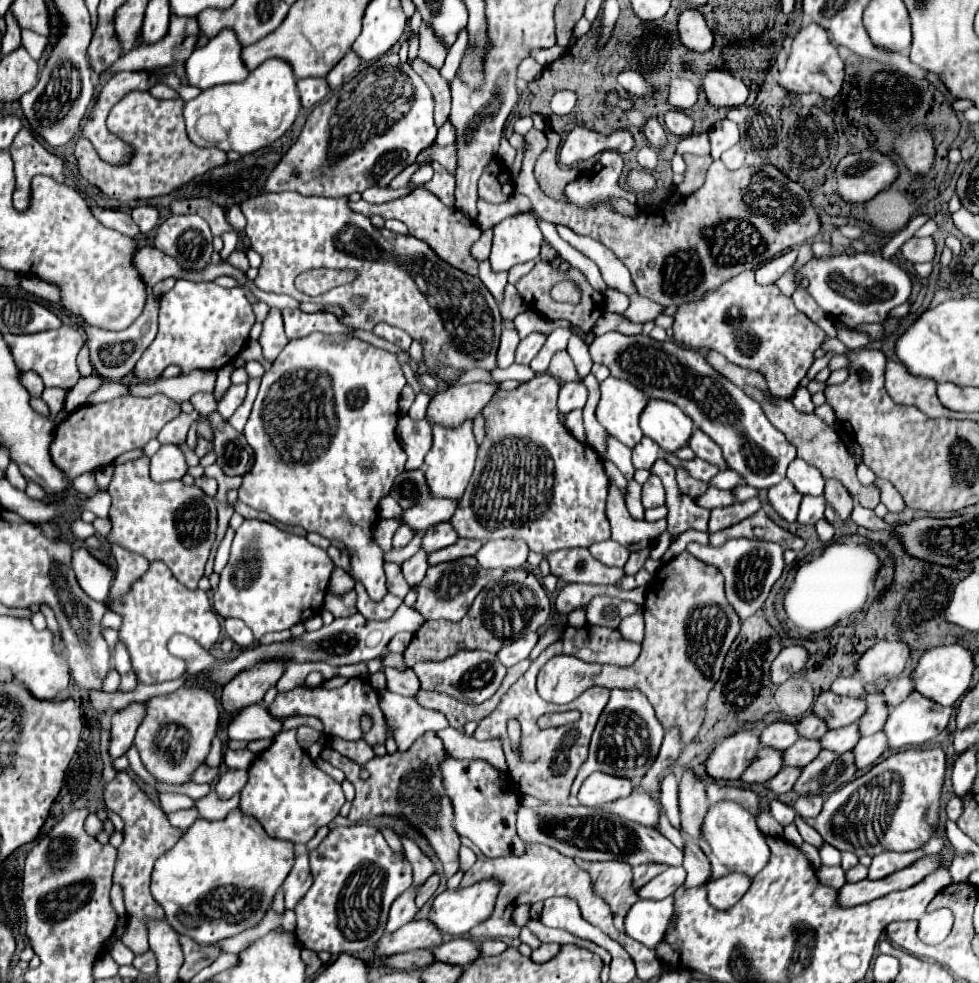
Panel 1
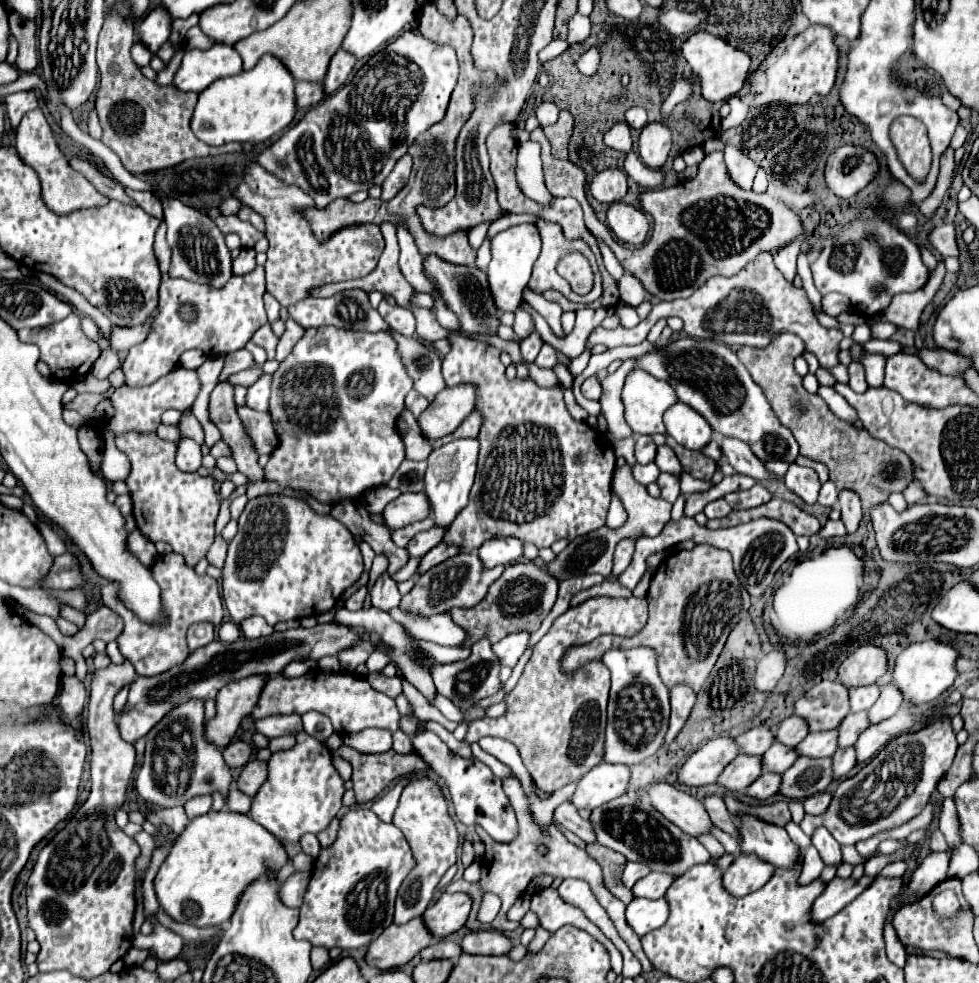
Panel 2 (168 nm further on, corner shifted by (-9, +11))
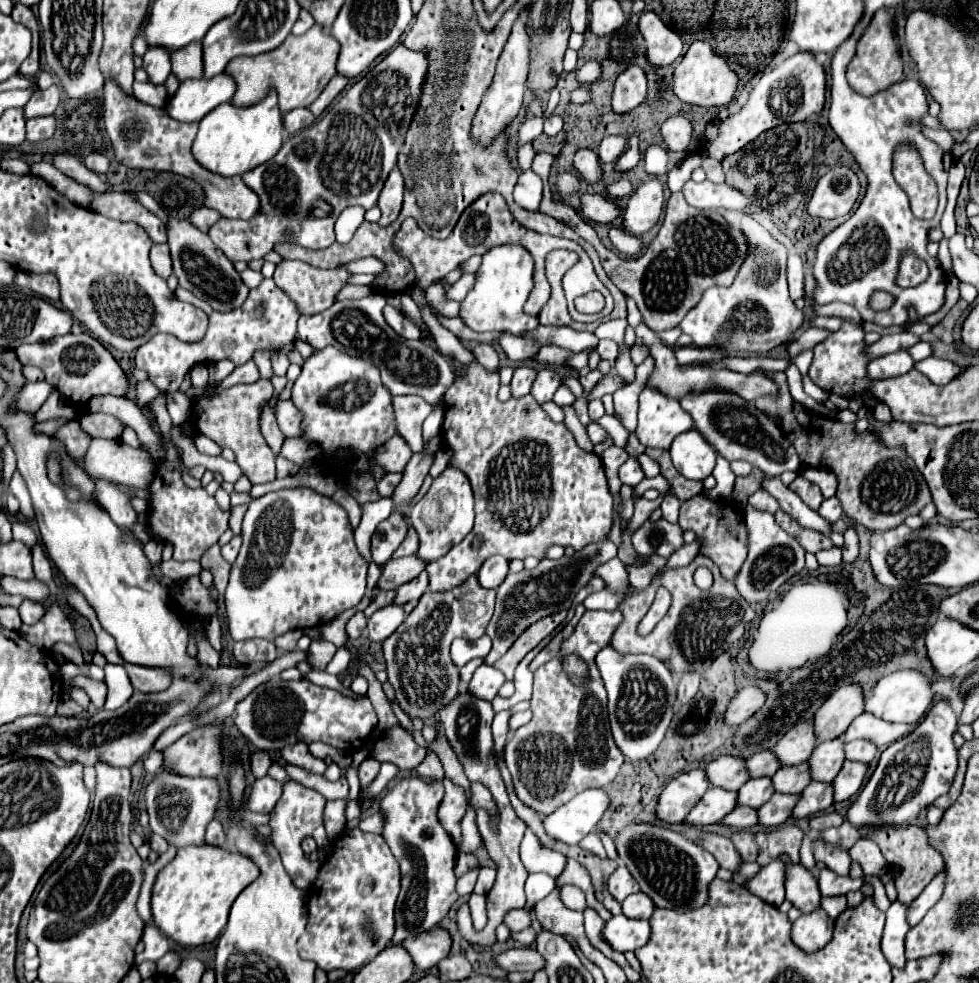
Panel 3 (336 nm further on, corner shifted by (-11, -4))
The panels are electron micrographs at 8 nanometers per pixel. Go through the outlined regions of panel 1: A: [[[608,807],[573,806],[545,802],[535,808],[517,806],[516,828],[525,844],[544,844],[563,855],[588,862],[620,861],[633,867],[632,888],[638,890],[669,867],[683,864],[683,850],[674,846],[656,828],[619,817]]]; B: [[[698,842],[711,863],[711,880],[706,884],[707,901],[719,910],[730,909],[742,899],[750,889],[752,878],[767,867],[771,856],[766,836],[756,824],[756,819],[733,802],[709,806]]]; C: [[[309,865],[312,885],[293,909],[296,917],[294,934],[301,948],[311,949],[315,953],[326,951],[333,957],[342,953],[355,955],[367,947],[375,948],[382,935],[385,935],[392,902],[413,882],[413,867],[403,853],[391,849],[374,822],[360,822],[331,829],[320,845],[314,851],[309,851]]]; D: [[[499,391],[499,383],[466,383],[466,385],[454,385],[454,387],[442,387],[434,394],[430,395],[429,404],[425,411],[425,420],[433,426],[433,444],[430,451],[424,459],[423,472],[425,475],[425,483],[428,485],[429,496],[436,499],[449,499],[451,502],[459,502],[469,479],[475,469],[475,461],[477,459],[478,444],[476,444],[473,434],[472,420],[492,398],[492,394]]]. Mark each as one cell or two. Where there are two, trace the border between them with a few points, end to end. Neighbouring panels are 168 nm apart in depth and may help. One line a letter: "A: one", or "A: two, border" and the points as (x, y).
A: two, border (666, 866), (660, 863), (647, 862), (633, 867)
B: two, border (751, 878), (739, 872), (728, 872), (711, 880)
C: one
D: two, border (471, 420), (469, 419), (450, 429), (439, 425), (433, 426)

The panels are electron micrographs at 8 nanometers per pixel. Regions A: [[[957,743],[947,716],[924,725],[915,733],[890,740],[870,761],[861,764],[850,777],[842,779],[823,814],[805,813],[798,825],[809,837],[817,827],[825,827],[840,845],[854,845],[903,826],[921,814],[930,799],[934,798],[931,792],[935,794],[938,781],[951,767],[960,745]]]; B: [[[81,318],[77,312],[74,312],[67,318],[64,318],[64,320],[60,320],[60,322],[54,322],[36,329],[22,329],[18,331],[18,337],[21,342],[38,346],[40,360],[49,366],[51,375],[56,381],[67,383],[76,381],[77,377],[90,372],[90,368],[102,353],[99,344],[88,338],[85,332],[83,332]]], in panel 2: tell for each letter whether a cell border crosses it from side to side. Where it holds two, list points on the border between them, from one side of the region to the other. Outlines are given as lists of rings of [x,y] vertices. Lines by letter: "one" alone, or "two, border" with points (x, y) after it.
A: one
B: one

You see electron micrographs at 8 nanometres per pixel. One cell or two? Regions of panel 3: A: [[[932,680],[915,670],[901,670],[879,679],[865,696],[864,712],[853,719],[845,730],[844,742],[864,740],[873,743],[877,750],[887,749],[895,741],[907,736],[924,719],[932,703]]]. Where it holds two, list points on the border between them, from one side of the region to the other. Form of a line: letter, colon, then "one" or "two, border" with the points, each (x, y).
A: two, border (864, 712), (891, 722), (906, 723), (914, 727)

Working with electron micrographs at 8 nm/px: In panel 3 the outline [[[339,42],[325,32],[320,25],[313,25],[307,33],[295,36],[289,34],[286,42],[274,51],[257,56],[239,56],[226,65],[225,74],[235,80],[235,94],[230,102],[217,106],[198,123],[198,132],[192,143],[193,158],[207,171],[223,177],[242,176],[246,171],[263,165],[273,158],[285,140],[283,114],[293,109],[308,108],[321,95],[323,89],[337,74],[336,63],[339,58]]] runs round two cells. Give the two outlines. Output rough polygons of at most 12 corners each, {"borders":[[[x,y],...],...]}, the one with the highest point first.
{"borders":[[[320,25],[226,65],[234,107],[308,108],[337,74]],[[275,90],[252,107],[221,104],[199,121],[193,158],[242,176],[286,137]]]}

